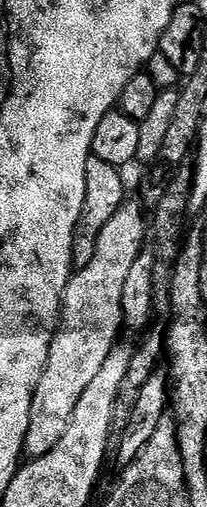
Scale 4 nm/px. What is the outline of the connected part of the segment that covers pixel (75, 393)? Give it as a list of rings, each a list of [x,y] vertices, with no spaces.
[[[124,203],[123,208],[113,214],[112,220],[97,237],[97,250],[94,251],[89,266],[78,269],[63,291],[58,331],[51,341],[41,382],[33,394],[29,430],[25,434],[23,447],[28,457],[49,454],[49,450],[53,450],[53,446],[57,446],[57,442],[65,438],[65,430],[69,430],[69,422],[73,418],[73,410],[77,410],[77,402],[81,402],[81,394],[89,390],[89,382],[97,378],[101,366],[105,366],[105,358],[109,358],[109,354],[117,347],[118,340],[115,339],[119,336],[119,328],[124,327],[121,293],[125,291],[125,277],[133,267],[133,262],[137,262],[137,254],[145,248],[144,209],[138,203],[131,203]]]

